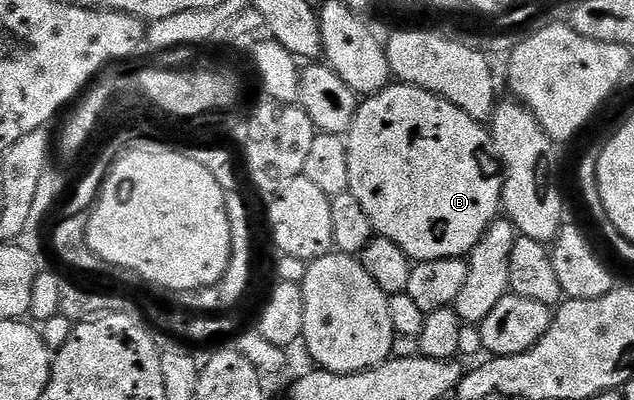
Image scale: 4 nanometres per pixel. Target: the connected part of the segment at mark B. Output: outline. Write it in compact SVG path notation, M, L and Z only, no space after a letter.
M390 83L383 91L368 94L358 104L353 125L345 137L345 146L347 147L347 172L351 174L349 192L355 195L355 199L359 199L359 207L363 207L367 219L371 219L374 234L391 239L391 243L399 246L414 262L465 257L472 253L481 236L489 230L494 221L498 220L499 214L502 212L503 170L501 162L497 159L497 152L493 149L492 132L482 122L471 119L471 115L467 115L467 111L459 111L459 107L455 107L455 103L447 103L447 99L443 99L431 91L423 91L414 85Z

